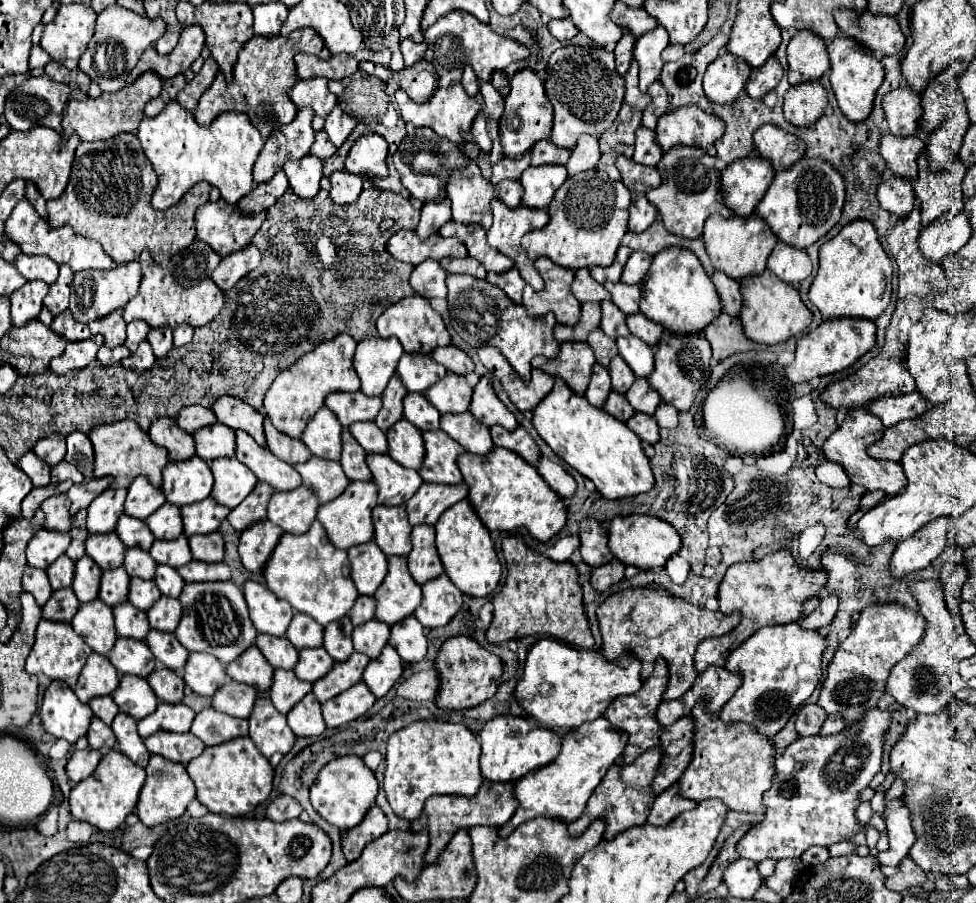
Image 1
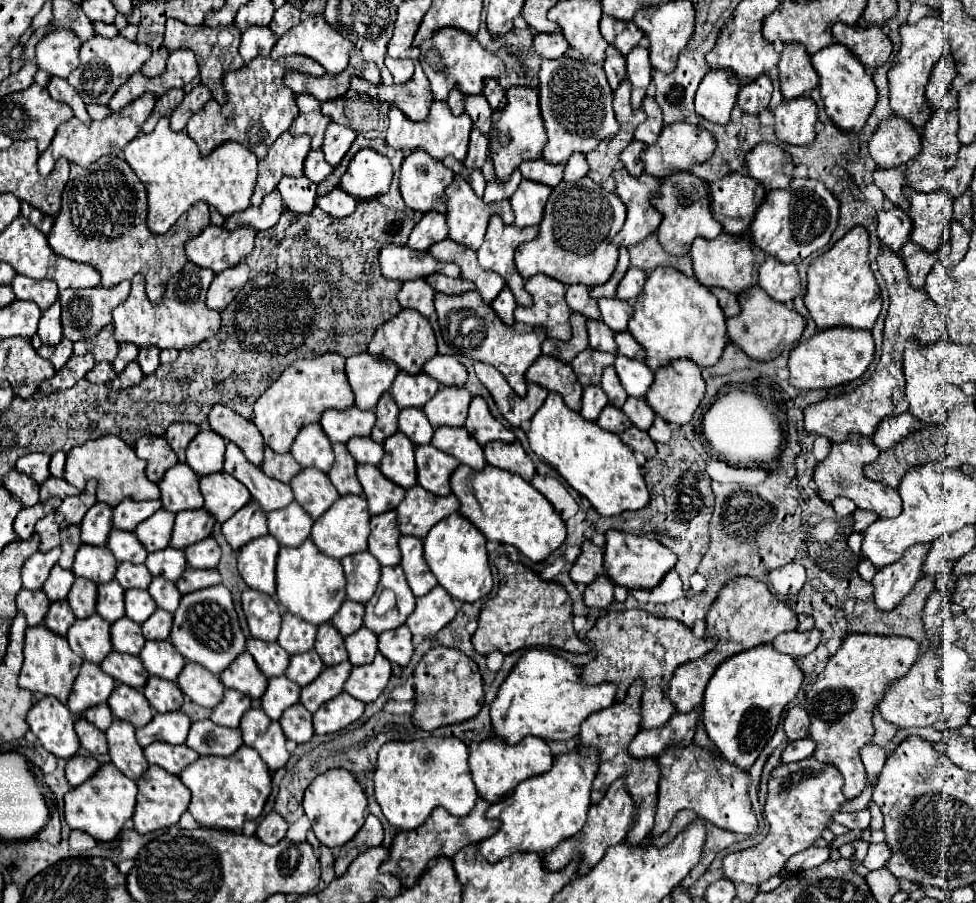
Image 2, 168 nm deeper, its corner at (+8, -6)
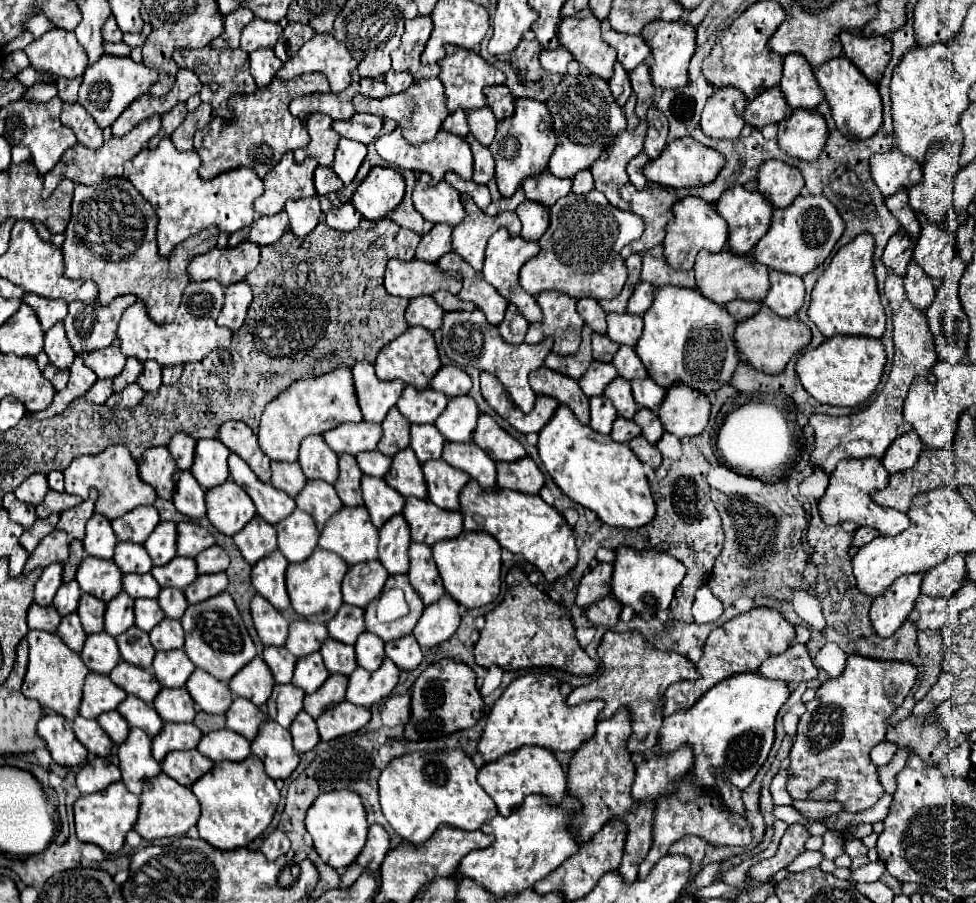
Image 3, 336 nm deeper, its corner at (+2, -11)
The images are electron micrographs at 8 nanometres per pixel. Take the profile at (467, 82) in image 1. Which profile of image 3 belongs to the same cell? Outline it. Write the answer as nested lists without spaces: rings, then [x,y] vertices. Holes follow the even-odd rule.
[[[457,110],[453,114],[449,114],[441,126],[445,132],[451,132],[451,134],[457,134],[457,136],[467,136],[469,134],[469,126],[467,126],[467,116],[465,112]]]

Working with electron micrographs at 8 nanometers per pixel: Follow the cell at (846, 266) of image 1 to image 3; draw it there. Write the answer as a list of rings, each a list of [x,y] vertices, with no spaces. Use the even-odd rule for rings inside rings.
[[[861,234],[849,244],[841,246],[833,256],[829,268],[817,280],[811,292],[809,320],[819,328],[825,338],[843,336],[871,336],[881,338],[885,332],[885,312],[877,292],[873,270],[873,236]]]

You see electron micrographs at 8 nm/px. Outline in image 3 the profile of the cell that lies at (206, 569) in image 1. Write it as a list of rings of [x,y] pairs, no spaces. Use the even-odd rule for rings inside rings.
[[[225,572],[201,574],[201,576],[197,576],[197,580],[189,588],[185,588],[185,596],[187,596],[189,604],[199,604],[211,596],[225,592],[225,588],[227,588]]]

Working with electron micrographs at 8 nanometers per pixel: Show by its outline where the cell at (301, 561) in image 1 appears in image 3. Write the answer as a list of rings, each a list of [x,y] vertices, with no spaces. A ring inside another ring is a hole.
[[[317,548],[303,564],[289,564],[287,568],[287,592],[291,598],[291,606],[297,614],[305,616],[307,620],[327,622],[337,614],[337,608],[343,604],[341,598],[341,582],[347,572],[347,562],[341,560],[337,554]]]

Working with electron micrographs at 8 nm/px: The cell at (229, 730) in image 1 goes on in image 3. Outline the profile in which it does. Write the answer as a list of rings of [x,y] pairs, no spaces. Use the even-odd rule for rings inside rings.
[[[229,728],[217,730],[217,732],[209,732],[201,738],[197,750],[211,758],[213,762],[241,762],[251,754],[249,748],[249,740],[245,740],[241,734],[231,732]]]

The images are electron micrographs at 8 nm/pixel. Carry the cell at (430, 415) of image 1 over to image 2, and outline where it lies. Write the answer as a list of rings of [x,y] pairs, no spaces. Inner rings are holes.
[[[407,407],[399,411],[399,431],[403,431],[415,445],[427,445],[433,437],[433,427],[417,407]]]

